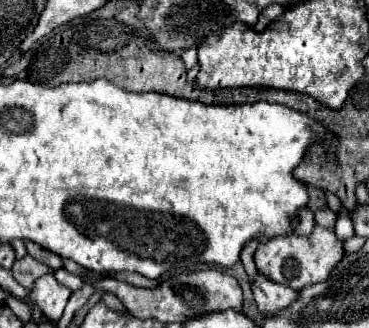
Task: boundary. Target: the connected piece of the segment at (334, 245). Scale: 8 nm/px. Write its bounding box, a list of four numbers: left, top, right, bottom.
[254,226,342,292]

